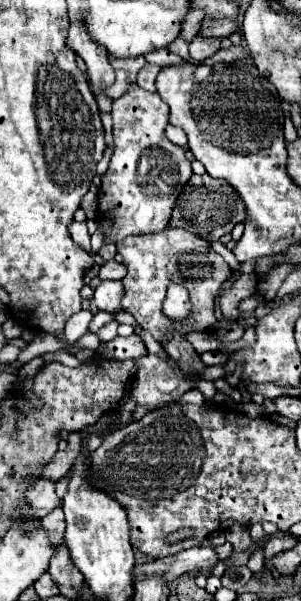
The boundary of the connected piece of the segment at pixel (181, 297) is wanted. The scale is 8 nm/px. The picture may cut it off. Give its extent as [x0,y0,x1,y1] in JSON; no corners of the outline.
[164,283,190,321]

